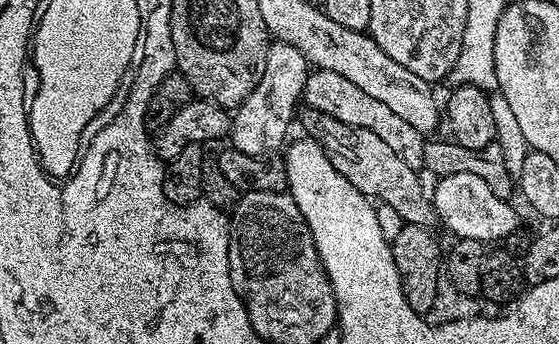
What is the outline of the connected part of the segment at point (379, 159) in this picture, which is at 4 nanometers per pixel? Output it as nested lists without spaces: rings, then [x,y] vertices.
[[[309,108],[301,111],[300,126],[301,122],[306,129],[303,131],[323,146],[334,167],[346,176],[352,188],[383,206],[391,206],[401,216],[403,223],[429,227],[430,221],[435,221],[431,199],[427,191],[426,194],[422,191],[422,182],[418,179],[419,171],[396,156],[396,152],[392,152],[392,148],[388,148],[388,144],[384,144],[376,132],[363,126],[349,126],[332,116],[321,114],[319,110]]]

